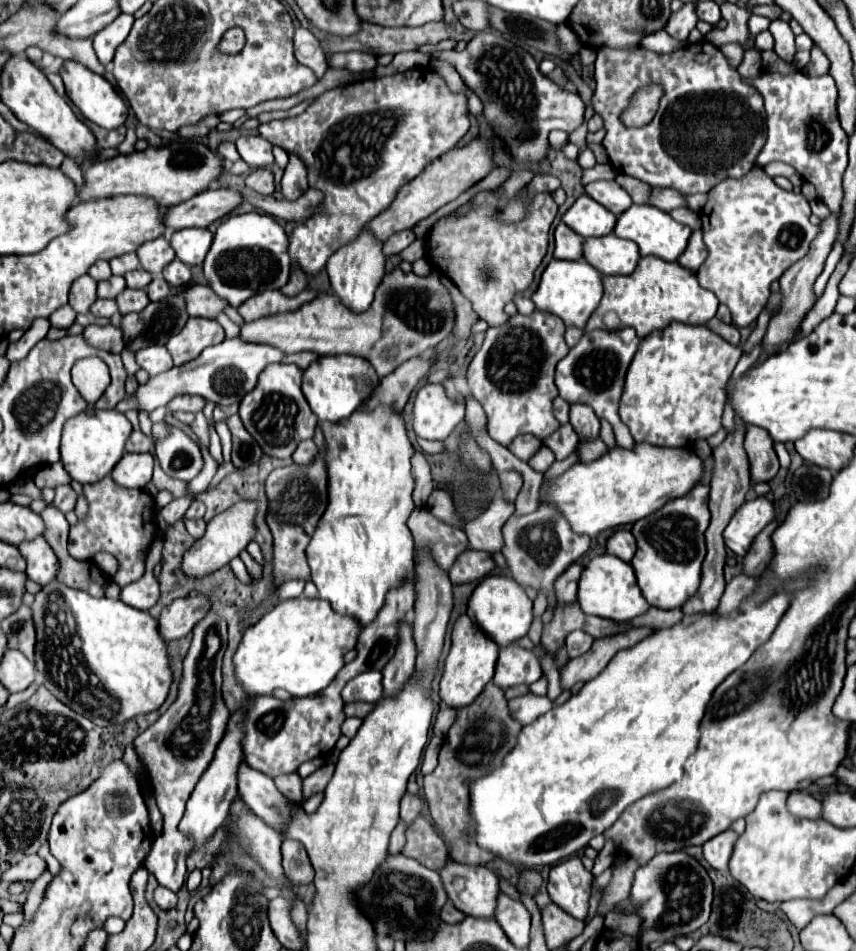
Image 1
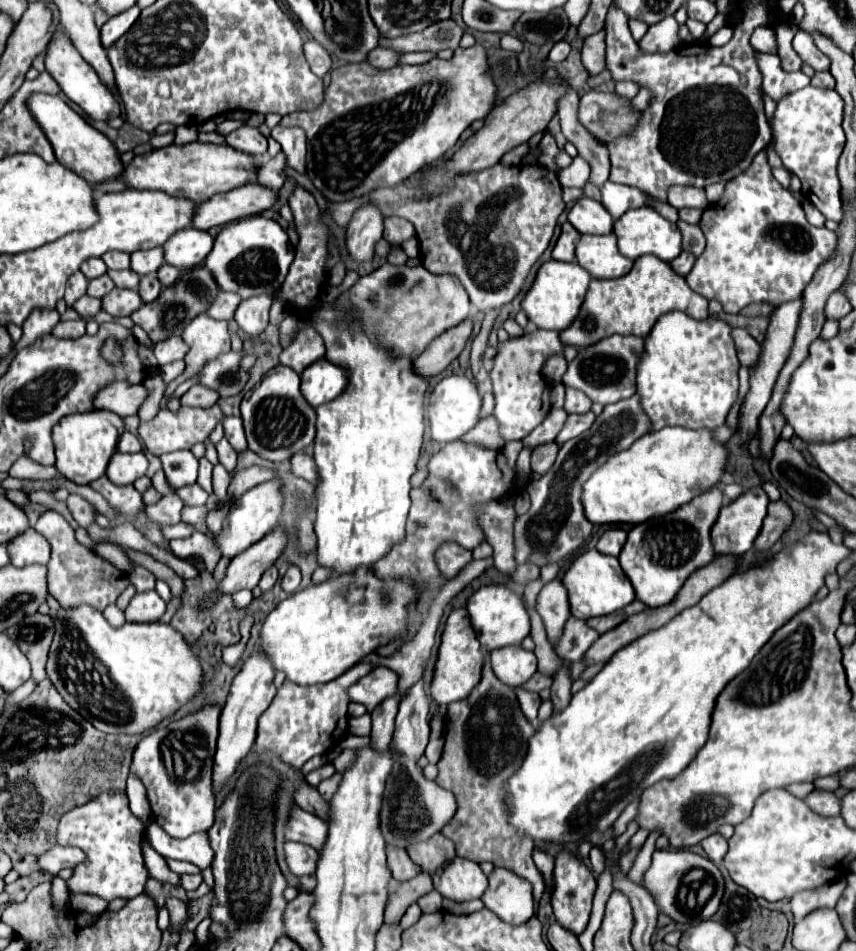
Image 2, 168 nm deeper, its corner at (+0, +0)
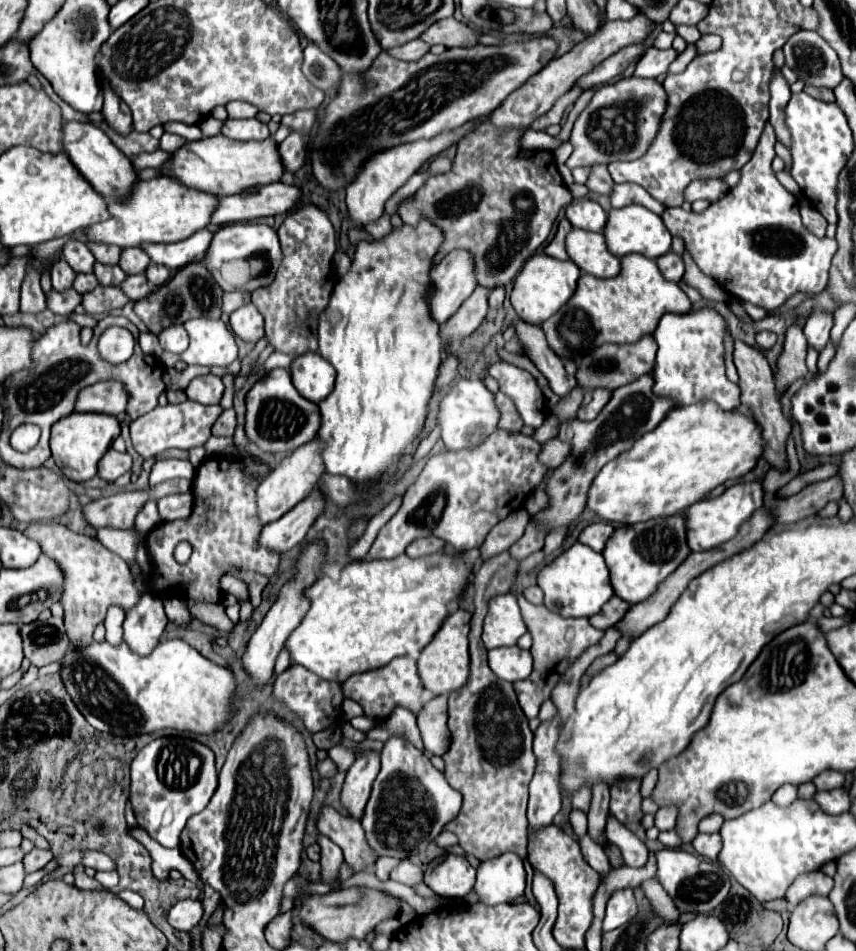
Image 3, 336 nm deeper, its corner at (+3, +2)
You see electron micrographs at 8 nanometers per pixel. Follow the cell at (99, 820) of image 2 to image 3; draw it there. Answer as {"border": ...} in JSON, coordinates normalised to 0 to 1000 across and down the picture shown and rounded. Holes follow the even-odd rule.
{"border":[[[125,915],[125,917],[113,917],[111,919],[111,925],[116,930],[120,930],[125,936],[134,934],[139,930],[139,917],[137,915]]]}

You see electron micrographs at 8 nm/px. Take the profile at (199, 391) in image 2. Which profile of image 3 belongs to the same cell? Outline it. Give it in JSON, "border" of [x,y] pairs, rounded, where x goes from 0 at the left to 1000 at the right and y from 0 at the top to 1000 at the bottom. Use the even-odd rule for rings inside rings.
{"border":[[[242,393],[242,395],[225,397],[223,404],[218,406],[216,414],[221,421],[228,421],[232,425],[256,425],[261,410],[263,410],[263,406],[261,406],[258,397]]]}

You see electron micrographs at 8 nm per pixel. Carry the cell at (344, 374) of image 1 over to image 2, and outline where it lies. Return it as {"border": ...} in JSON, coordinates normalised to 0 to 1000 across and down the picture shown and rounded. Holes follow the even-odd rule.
{"border":[[[381,376],[369,379],[360,387],[355,387],[350,397],[353,397],[350,410],[355,412],[355,419],[367,429],[397,416],[397,412],[402,412],[404,404],[407,404],[407,391],[402,387],[383,381]]]}

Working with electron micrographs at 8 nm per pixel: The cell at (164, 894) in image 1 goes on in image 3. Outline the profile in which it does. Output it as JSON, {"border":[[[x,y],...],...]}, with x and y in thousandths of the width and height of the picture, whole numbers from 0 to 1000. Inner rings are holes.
{"border":[[[209,946],[195,959],[195,970],[204,978],[221,980],[225,974],[230,974],[235,963],[237,963],[237,953],[232,946]]]}

